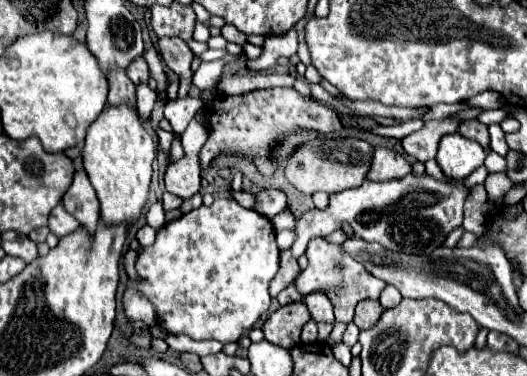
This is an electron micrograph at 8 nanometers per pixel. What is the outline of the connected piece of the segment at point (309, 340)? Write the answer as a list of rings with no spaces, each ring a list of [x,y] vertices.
[[[310,320],[304,328],[302,328],[302,342],[304,344],[314,344],[318,342],[318,328],[316,328],[316,322]]]

